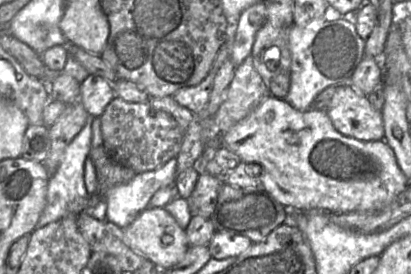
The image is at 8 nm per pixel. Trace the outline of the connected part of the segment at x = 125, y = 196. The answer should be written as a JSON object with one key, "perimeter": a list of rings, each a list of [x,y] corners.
{"perimeter":[[[176,159],[162,167],[135,174],[128,182],[111,187],[104,192],[106,220],[124,229],[143,210],[160,188],[173,185],[176,177]]]}

